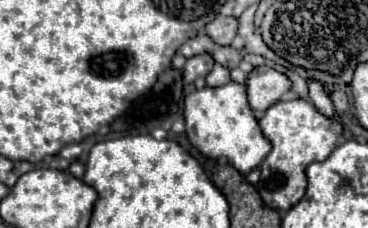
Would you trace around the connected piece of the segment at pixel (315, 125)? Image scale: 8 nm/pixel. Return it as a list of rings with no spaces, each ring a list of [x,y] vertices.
[[[298,97],[290,101],[278,101],[276,105],[272,105],[260,117],[260,127],[264,135],[270,139],[272,151],[260,165],[262,177],[256,187],[268,207],[288,211],[306,193],[306,167],[314,161],[324,161],[340,143],[342,123],[338,123],[334,117],[322,115],[312,101]]]

